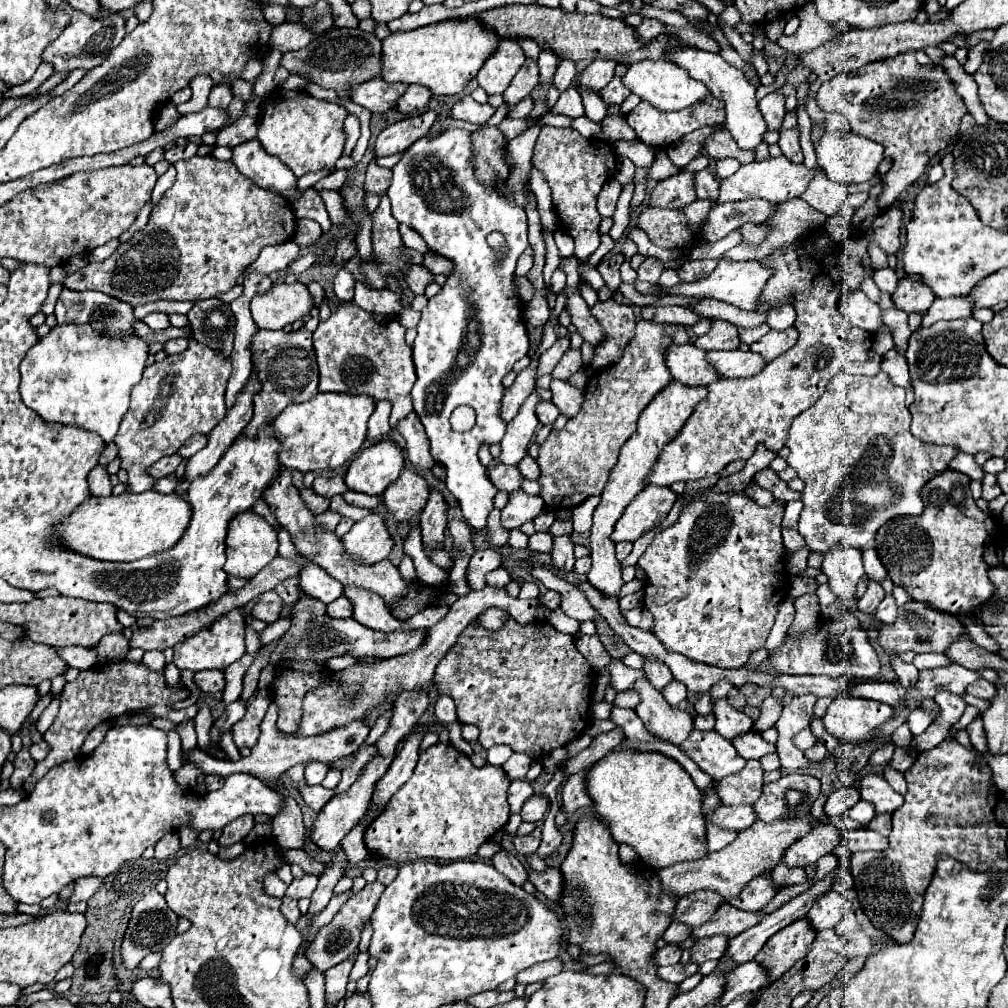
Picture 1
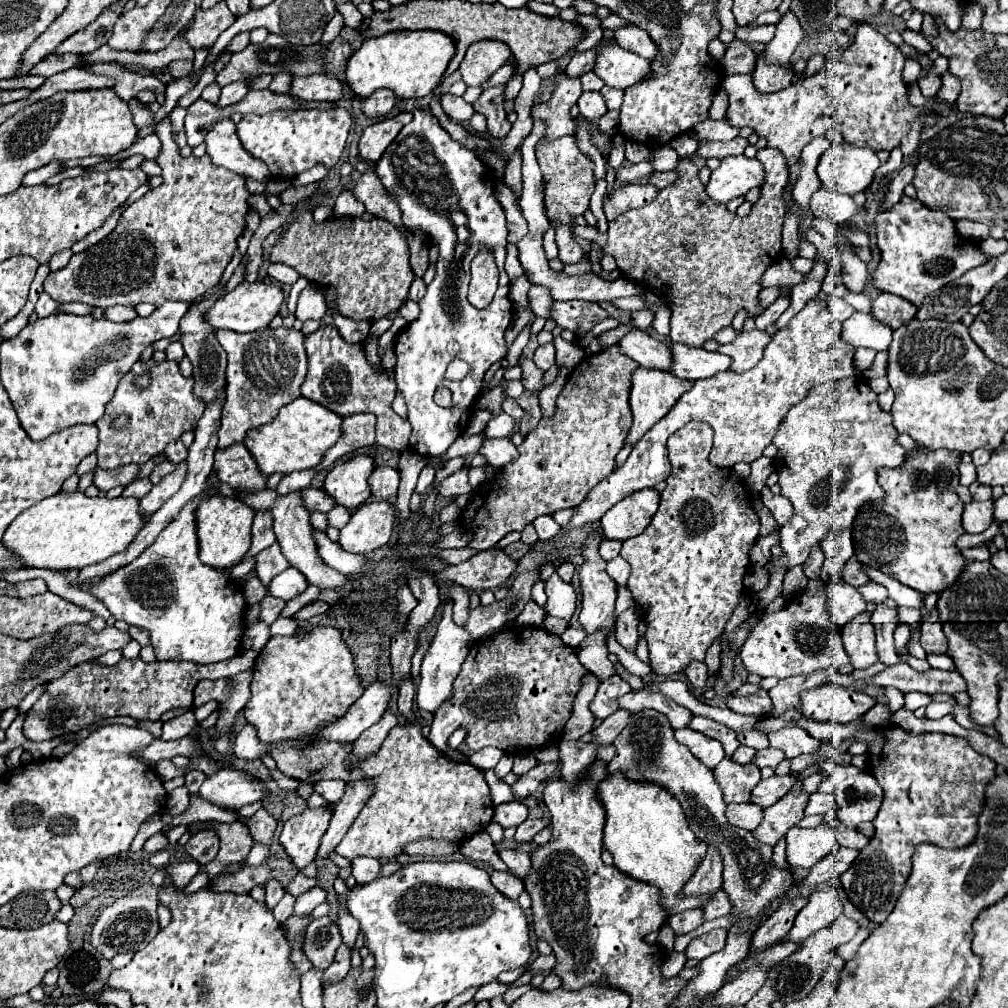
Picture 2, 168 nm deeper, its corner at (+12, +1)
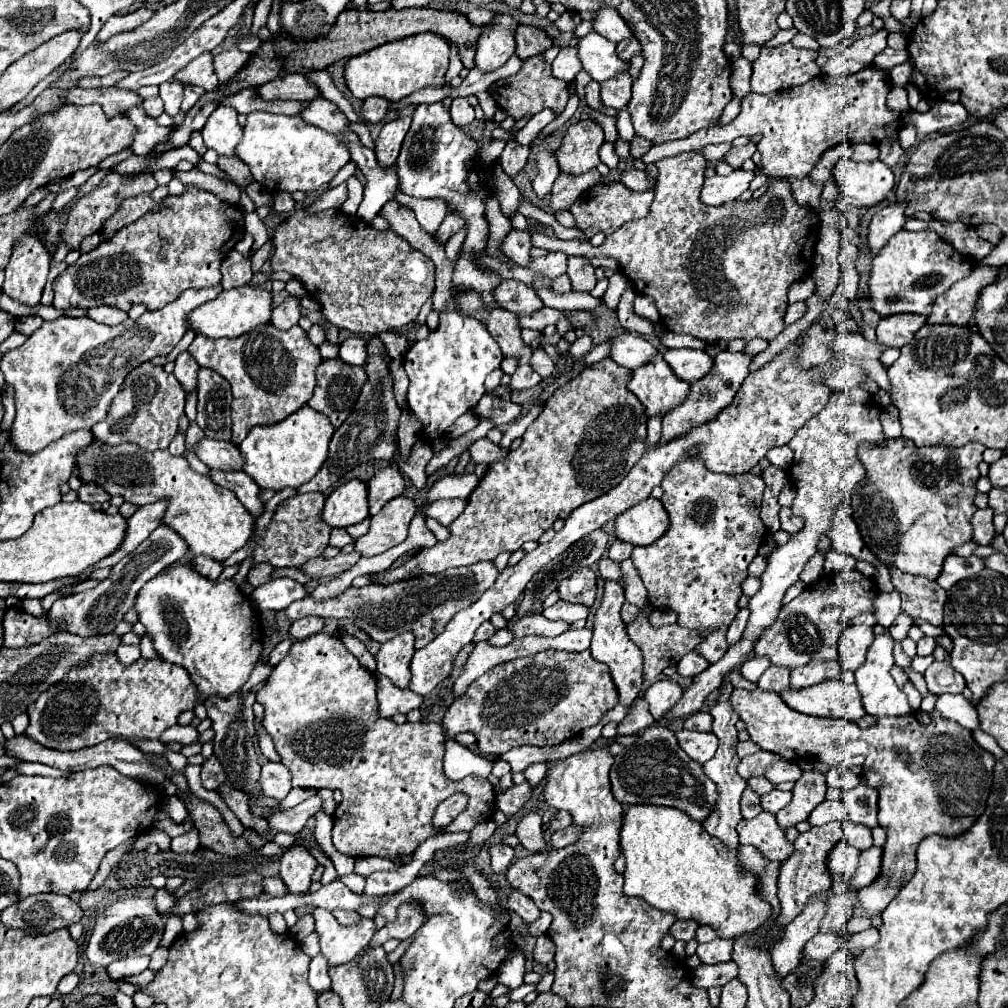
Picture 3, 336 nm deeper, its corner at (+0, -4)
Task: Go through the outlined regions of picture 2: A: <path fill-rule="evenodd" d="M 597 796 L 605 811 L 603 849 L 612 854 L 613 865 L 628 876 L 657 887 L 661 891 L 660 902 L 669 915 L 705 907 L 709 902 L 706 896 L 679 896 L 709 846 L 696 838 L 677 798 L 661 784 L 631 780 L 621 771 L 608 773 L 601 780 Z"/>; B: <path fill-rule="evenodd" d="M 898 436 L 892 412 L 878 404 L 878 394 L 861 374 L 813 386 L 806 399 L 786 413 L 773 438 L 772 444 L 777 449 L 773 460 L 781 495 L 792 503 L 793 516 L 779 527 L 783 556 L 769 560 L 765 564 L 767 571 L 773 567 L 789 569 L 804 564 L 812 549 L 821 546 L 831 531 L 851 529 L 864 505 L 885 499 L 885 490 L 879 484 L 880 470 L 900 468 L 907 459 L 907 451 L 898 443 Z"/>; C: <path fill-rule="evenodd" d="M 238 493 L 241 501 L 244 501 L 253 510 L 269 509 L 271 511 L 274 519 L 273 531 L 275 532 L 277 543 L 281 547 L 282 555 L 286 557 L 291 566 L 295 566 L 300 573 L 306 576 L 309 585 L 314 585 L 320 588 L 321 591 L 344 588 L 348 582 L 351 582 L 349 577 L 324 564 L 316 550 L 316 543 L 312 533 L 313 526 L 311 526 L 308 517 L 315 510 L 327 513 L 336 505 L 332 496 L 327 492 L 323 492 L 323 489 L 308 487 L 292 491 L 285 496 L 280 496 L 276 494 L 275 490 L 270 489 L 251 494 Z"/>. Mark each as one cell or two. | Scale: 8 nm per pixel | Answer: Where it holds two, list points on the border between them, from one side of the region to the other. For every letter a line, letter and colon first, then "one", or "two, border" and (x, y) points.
A: one
B: one
C: two, border (302, 489), (303, 504), (310, 513)

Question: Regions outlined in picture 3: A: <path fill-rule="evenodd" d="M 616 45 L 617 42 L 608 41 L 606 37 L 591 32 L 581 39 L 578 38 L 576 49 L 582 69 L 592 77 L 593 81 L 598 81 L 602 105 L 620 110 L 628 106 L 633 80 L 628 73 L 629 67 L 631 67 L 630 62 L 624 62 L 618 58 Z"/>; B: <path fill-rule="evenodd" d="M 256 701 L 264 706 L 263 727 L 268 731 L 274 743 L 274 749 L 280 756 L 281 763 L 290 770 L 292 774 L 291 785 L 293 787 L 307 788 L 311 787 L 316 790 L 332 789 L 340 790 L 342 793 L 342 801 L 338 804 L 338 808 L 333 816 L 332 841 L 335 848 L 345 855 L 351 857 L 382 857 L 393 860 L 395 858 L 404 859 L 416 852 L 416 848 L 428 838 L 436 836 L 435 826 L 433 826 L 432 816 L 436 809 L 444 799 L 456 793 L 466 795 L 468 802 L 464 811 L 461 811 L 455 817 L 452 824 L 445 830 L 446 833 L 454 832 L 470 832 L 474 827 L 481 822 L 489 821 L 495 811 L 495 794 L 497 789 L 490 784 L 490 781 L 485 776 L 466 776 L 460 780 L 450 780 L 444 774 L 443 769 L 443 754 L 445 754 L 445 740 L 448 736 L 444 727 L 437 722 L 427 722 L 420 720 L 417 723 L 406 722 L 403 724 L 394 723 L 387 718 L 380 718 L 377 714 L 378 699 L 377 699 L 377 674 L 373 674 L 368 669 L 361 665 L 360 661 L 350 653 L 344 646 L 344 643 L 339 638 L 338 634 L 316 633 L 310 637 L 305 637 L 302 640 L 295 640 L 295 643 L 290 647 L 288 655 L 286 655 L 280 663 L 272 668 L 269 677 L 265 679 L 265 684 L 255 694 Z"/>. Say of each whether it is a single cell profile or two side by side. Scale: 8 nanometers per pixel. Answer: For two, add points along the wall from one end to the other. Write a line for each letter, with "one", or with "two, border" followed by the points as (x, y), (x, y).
A: two, border (627, 72), (617, 72), (598, 83)
B: one

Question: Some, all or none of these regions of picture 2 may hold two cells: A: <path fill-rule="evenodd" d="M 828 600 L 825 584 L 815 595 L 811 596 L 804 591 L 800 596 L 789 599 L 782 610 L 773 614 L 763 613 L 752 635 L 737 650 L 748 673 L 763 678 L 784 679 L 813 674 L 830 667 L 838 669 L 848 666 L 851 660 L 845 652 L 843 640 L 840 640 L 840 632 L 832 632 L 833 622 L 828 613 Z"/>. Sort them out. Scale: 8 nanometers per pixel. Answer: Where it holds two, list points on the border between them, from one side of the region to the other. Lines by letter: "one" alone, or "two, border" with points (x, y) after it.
A: one

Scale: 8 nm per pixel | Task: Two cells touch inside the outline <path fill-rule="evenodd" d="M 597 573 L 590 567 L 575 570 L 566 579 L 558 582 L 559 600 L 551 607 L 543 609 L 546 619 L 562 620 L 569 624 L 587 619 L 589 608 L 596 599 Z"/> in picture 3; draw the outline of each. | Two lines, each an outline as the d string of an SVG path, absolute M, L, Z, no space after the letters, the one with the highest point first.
M590 567L573 571L566 579L558 582L559 600L584 605L586 608L592 607L596 599L597 576Z
M558 600L558 602L553 603L551 607L543 609L541 614L544 615L546 619L562 620L571 624L581 619L587 619L589 608L586 608L584 605Z

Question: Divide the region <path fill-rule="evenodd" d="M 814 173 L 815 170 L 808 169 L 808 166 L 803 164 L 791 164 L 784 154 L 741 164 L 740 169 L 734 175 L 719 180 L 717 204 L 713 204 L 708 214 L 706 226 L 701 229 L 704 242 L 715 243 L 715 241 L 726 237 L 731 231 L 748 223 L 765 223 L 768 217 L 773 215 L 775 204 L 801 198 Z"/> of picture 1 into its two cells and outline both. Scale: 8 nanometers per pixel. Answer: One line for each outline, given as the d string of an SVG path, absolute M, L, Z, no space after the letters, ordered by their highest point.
M780 154L778 157L768 156L763 160L741 164L740 169L734 175L719 180L717 203L723 204L757 198L778 204L782 201L801 198L814 173L815 170L808 169L808 166L803 164L791 164L789 159L784 157L784 154Z
M757 198L713 204L706 226L701 229L701 236L704 242L715 243L748 223L765 223L773 211L775 204Z

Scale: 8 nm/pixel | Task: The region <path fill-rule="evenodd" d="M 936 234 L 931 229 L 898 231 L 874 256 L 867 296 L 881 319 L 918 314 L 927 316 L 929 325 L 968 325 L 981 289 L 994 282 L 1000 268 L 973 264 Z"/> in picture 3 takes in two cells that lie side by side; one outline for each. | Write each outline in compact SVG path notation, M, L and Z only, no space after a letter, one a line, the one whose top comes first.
M931 229L898 231L874 256L867 296L881 319L899 314L929 315L937 296L972 273L975 264L936 234Z
M975 265L968 277L936 297L932 312L927 315L927 324L966 327L973 317L981 289L994 282L998 272L998 267Z

